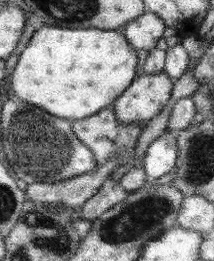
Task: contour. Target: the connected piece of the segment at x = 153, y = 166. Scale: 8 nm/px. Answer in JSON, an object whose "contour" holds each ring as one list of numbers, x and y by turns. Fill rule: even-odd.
{"contour":[[164,132,153,143,143,160,144,172,148,175,149,180,159,179,167,173,173,171,177,162,177,138,172,132]]}

